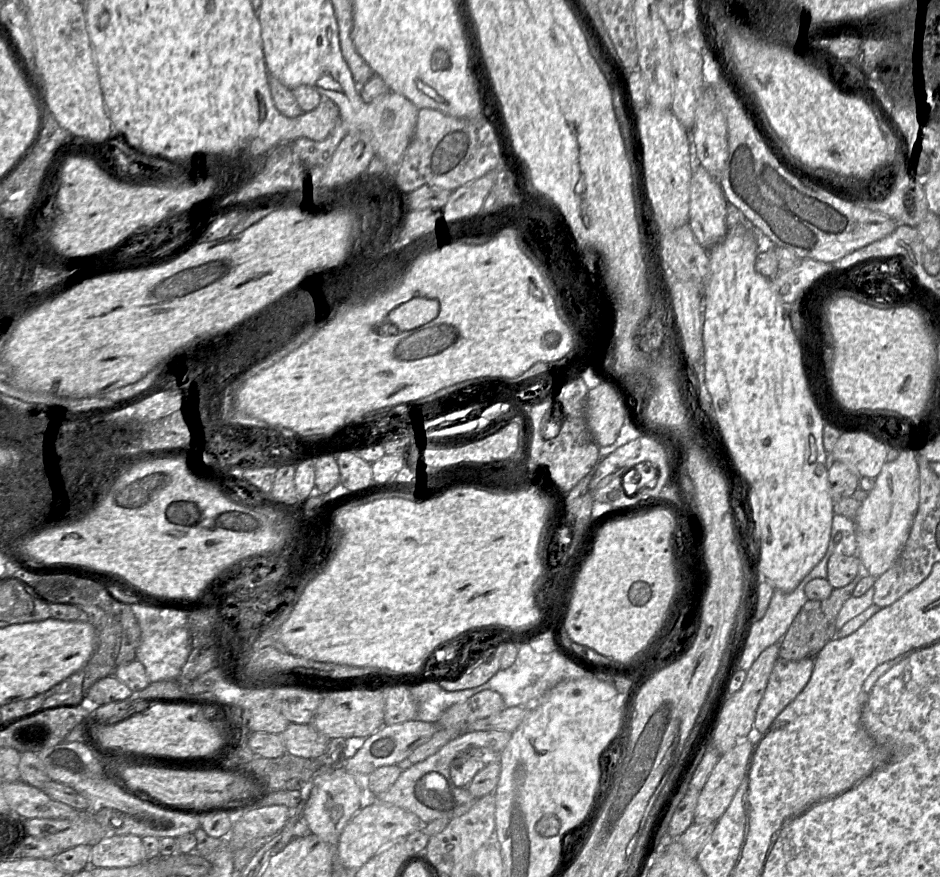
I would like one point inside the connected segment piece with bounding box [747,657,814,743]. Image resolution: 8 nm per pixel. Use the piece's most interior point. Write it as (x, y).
(788, 678)

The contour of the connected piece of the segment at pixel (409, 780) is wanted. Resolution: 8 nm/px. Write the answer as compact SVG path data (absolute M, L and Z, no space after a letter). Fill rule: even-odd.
M498 730L474 731L462 734L449 741L438 752L424 761L403 770L396 782L387 791L376 795L377 801L406 809L418 816L426 824L439 818L451 820L459 817L467 813L478 799L467 788L454 785L450 777L452 761L462 751L474 747L486 747L502 753L511 737L512 732Z

